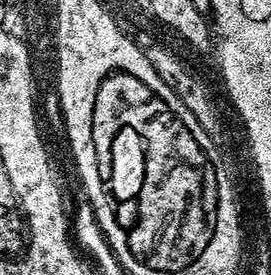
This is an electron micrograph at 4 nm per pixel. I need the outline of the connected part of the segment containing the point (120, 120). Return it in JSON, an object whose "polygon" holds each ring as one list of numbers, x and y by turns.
{"polygon":[[111,68,107,74,101,76,101,80,97,82,95,94,93,94,93,104,91,104,89,138,97,138,97,142,91,142,91,144,99,144,99,146,111,140,109,152,123,150,123,142,127,142,127,146,133,146,133,152,141,148,141,154,149,156,149,132,145,134,145,128,151,130,149,120,145,122,145,118,133,118,133,116,127,118,127,114,149,114,149,112,153,114,169,100,163,96,161,87,143,82,135,76,137,74,127,68]]}

